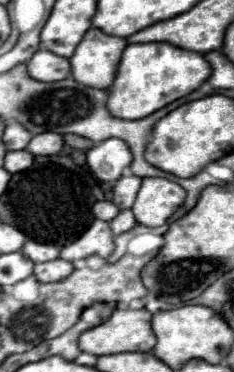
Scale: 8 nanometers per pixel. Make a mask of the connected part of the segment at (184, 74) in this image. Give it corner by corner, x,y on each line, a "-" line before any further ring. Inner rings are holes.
148,42
148,44
128,44
122,52
114,82
108,90
106,108
112,116
124,120
146,118
152,112
164,108
166,104
188,96
210,76
210,64
202,54
176,48
166,42

